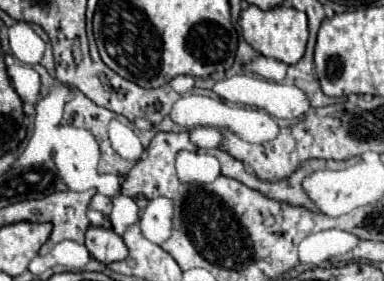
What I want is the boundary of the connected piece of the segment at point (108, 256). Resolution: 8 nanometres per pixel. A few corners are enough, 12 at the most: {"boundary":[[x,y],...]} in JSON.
{"boundary":[[91,226],[89,254],[101,264],[127,258],[127,246],[111,228]]}

